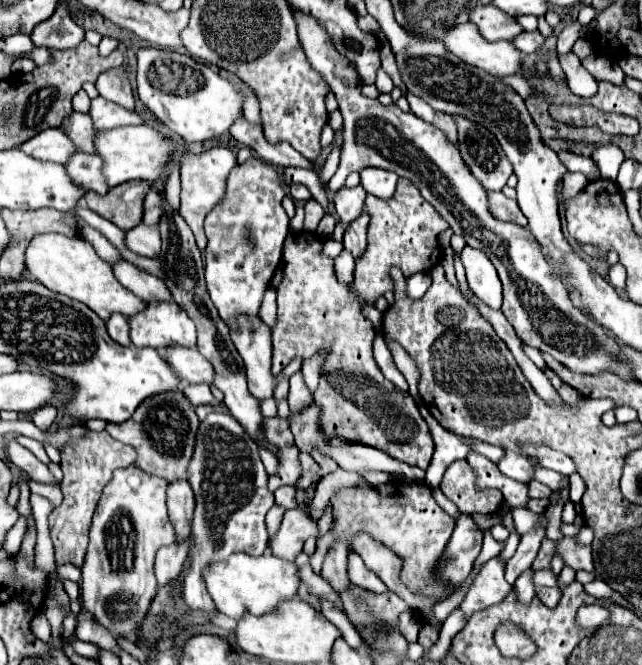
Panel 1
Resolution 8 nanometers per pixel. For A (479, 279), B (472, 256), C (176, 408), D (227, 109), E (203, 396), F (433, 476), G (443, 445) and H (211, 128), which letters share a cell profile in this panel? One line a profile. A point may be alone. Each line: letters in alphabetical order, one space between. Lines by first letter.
A B
C
D H
E
F G

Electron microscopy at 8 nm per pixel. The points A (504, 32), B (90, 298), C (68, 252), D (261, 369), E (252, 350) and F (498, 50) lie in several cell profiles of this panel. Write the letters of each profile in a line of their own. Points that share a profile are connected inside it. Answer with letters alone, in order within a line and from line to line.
A
B C
D E
F

